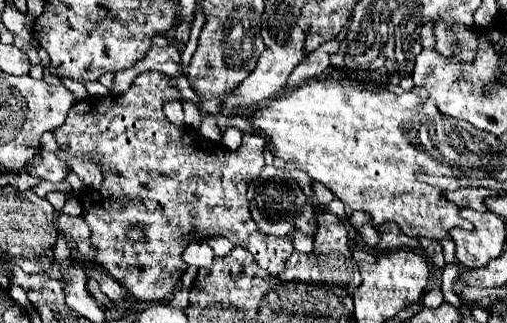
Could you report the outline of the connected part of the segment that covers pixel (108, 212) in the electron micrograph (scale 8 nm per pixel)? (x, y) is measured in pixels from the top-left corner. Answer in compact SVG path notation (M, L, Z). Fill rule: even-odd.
M147 70L137 78L133 80L131 88L119 96L87 96L83 100L77 100L71 106L65 124L53 130L61 150L75 156L89 156L97 160L101 168L115 170L105 172L105 180L99 190L87 190L81 198L83 218L93 232L91 248L95 250L95 266L111 274L143 304L169 302L175 290L179 288L177 284L181 284L183 270L187 268L181 260L183 250L187 248L187 244L207 240L211 236L225 236L235 246L247 248L261 268L265 268L269 274L279 274L283 270L285 260L293 252L289 236L261 236L249 214L249 204L245 198L249 182L257 178L261 168L265 166L265 140L255 134L245 134L249 138L245 138L241 148L235 152L223 148L221 144L211 144L191 126L175 126L163 114L163 102L171 100L171 96L179 96L177 88L169 84L167 74ZM129 224L143 226L143 230L147 232L147 242L131 244L125 238L125 230L129 228Z

